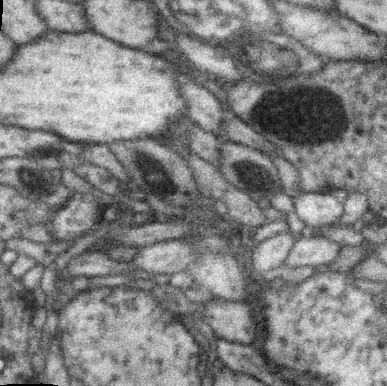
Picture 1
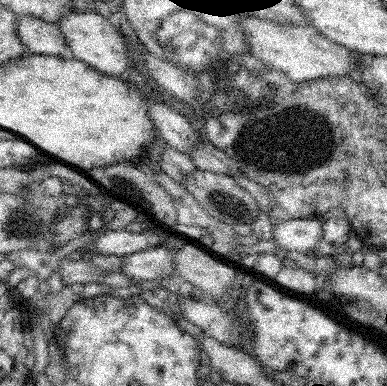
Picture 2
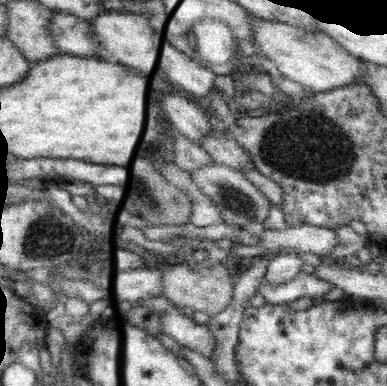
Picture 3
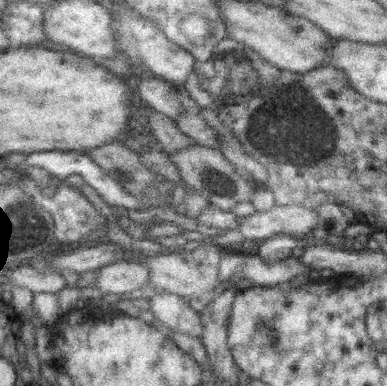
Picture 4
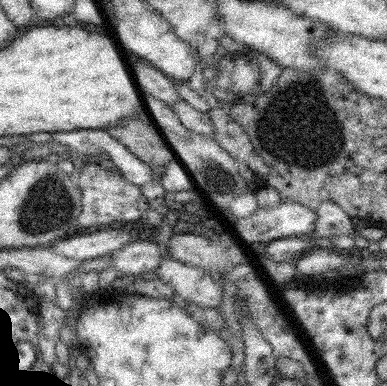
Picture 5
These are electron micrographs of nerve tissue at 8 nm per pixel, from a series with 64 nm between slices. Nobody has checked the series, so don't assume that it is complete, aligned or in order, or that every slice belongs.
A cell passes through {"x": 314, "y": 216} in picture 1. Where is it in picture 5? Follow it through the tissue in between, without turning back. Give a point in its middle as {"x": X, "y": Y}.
{"x": 284, "y": 220}

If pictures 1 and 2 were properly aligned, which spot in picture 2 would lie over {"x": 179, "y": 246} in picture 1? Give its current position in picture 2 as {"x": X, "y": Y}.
{"x": 176, "y": 252}

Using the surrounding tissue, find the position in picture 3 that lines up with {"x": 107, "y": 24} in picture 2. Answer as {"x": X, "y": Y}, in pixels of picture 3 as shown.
{"x": 151, "y": 26}

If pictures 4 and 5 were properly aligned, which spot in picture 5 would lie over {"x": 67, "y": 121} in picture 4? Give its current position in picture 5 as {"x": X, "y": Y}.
{"x": 98, "y": 101}

